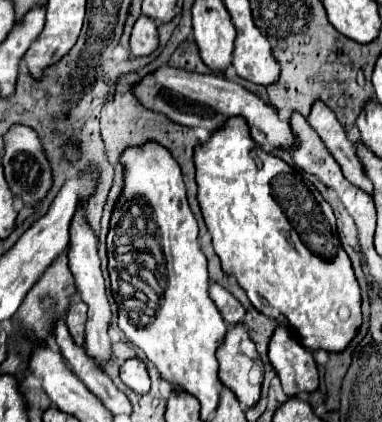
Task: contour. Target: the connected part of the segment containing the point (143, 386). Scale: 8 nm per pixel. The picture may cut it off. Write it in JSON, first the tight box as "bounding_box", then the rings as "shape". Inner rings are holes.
{"bounding_box":[120,358,150,394],"shape":[[[130,358],[120,366],[120,378],[128,388],[132,388],[138,394],[146,394],[150,390],[150,378],[146,366],[138,358]]]}

